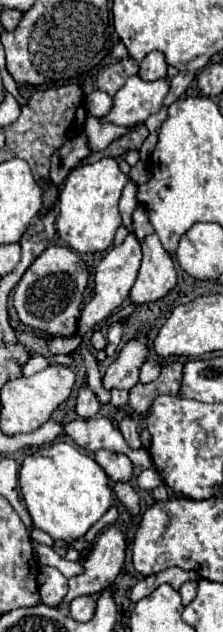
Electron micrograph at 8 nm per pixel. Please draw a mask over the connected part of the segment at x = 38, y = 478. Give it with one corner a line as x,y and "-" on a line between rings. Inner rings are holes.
52,443
50,447
46,447
44,451
36,453
36,455
28,455
22,461
20,467
20,489
22,489
22,497
26,503
26,509
30,513
30,517
34,517
34,527
46,531
52,539
62,539
66,543
76,541
80,537
86,535
86,531
108,511
108,507
112,505
112,489
110,489
110,481
106,477
106,473
102,471
102,467
88,455
84,455
80,449
72,447
70,443

